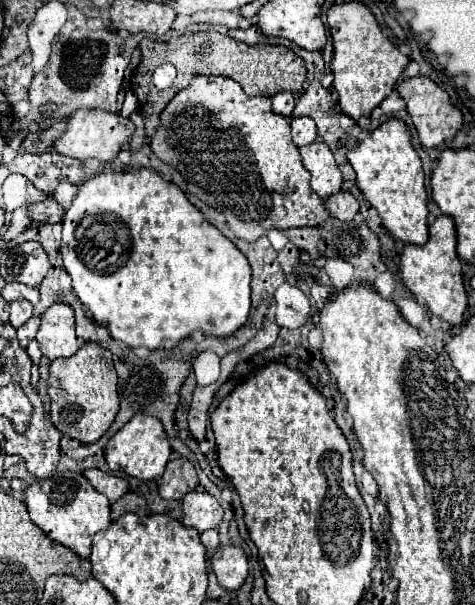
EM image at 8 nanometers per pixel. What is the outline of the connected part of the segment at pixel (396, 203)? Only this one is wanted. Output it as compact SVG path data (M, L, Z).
M390 118L358 142L348 154L348 162L356 172L356 184L366 200L378 210L384 228L406 244L428 242L428 194L424 186L424 170L420 156L412 148L410 134L402 120Z

